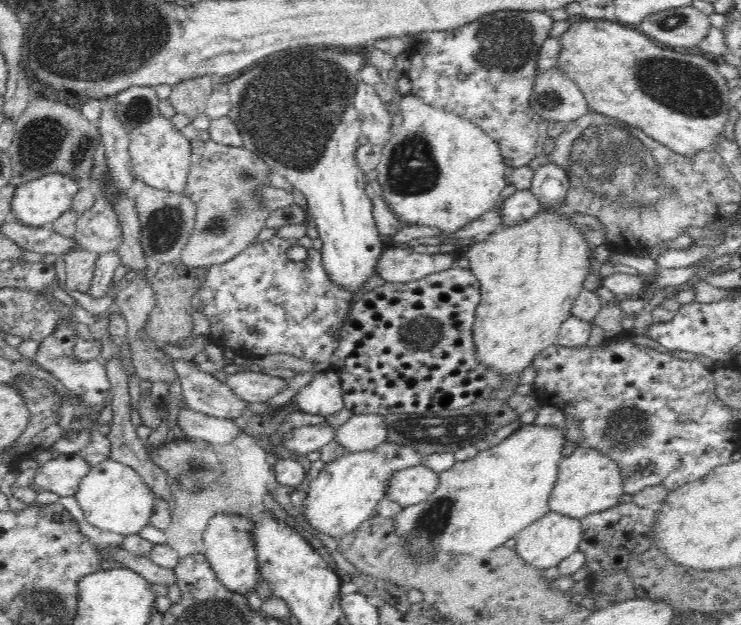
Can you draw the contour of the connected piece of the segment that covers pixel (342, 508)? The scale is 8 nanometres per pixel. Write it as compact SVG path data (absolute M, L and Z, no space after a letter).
M384 441L374 450L346 453L325 463L317 478L308 486L310 491L303 502L302 516L314 529L342 538L356 532L365 520L372 517L374 506L386 497L386 484L394 472L420 466L425 454L408 445Z

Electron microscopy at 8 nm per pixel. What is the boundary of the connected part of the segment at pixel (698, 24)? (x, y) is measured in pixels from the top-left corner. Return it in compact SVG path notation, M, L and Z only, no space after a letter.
M692 5L650 14L644 22L635 25L640 33L648 34L657 44L686 48L698 47L708 36L710 27L708 16Z

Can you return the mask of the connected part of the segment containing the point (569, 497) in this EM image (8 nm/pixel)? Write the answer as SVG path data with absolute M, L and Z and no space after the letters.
M576 447L568 457L563 457L558 464L558 478L550 492L548 508L564 516L577 519L588 514L608 510L620 504L620 496L624 492L618 463L602 451L590 447Z

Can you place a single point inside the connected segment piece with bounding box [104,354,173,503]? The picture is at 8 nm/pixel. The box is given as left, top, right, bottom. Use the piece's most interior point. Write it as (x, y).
(127, 448)

